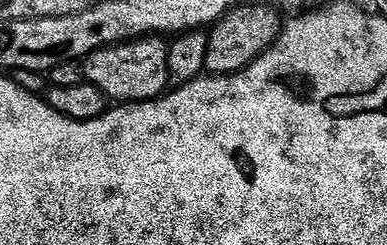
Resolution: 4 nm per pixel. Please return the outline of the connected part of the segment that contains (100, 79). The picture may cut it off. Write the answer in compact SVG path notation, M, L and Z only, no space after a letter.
M144 37L101 47L82 60L84 80L119 105L158 99L169 87L167 48L168 44L159 37Z

